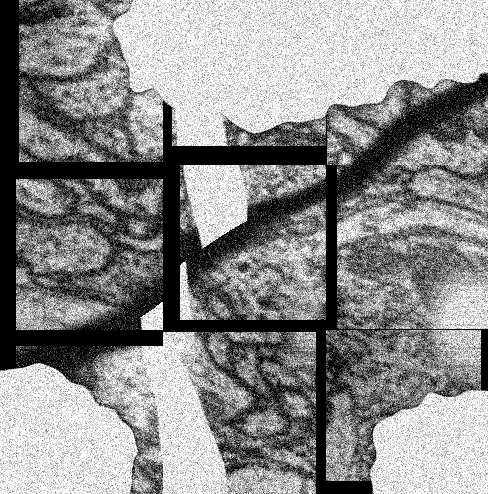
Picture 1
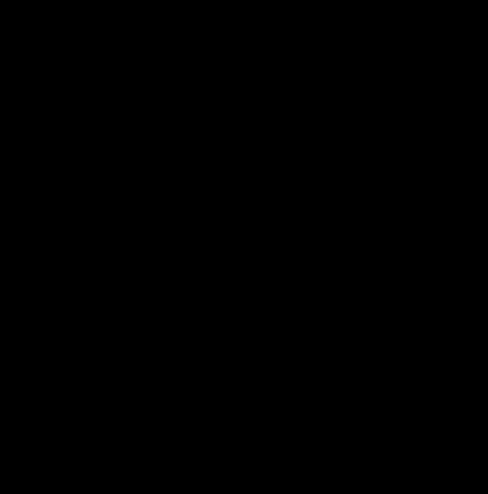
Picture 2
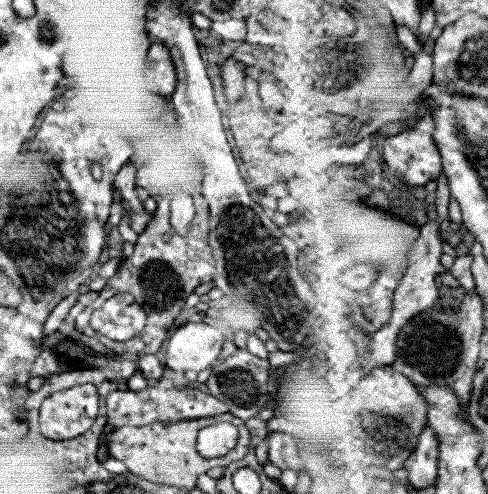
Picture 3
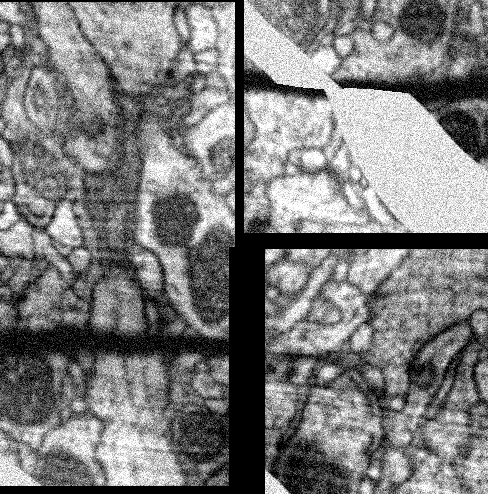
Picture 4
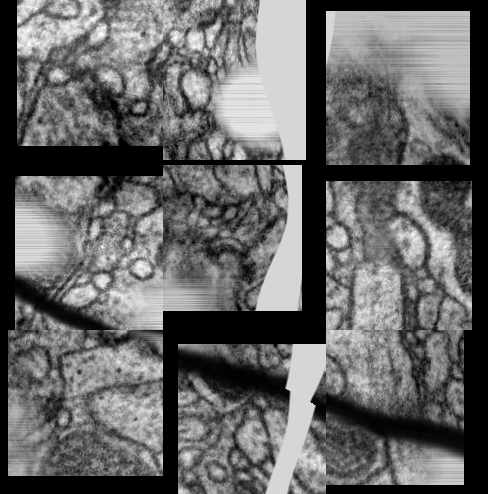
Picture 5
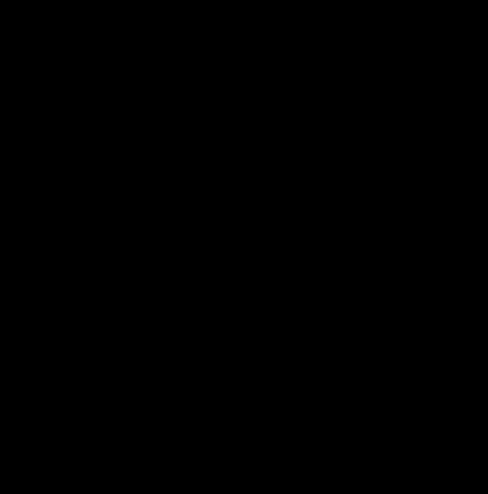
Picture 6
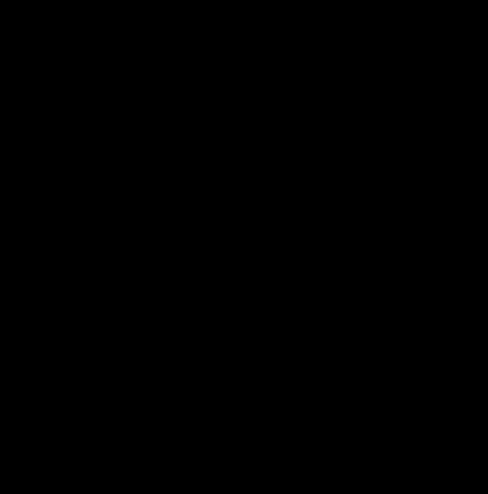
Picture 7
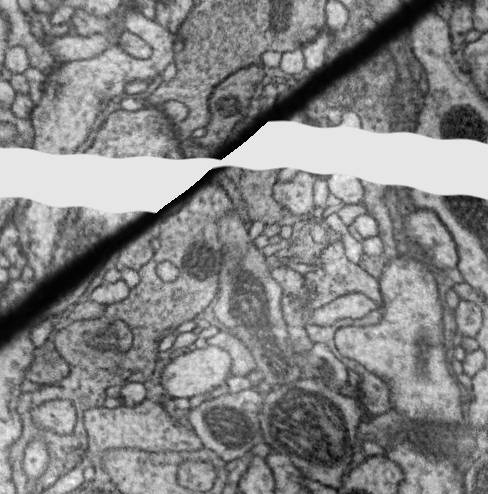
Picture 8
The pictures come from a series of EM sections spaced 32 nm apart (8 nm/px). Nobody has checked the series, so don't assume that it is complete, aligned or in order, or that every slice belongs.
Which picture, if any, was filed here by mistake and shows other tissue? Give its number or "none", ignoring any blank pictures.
1

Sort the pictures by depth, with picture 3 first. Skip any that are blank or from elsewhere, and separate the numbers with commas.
3, 8, 5, 4

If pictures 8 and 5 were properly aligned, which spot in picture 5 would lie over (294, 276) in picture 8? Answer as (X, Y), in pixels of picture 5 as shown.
(238, 257)

